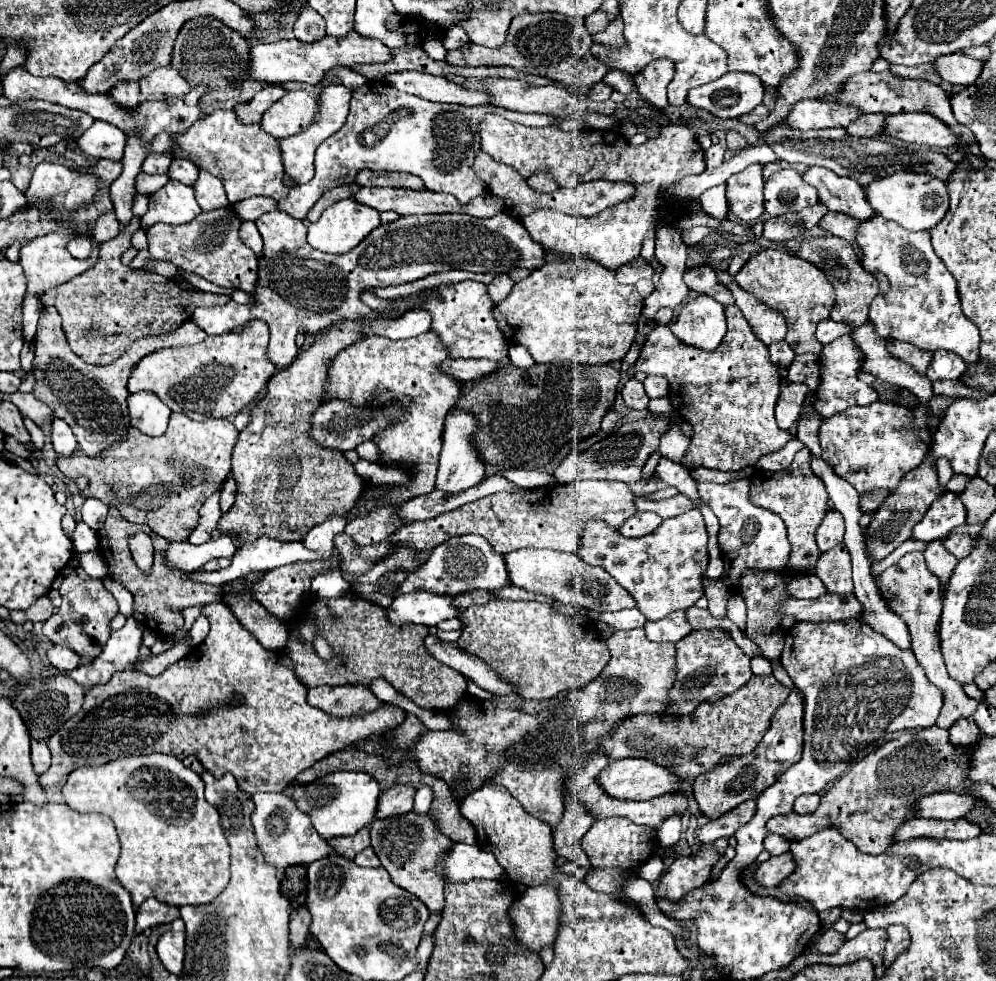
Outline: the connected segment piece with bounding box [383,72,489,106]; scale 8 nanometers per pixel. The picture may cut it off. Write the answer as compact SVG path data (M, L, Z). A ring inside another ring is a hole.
M395 72L387 74L383 82L395 86L401 92L421 96L431 102L447 102L447 104L463 104L463 106L479 106L489 104L489 96L483 92L465 90L443 76L423 74L423 72Z

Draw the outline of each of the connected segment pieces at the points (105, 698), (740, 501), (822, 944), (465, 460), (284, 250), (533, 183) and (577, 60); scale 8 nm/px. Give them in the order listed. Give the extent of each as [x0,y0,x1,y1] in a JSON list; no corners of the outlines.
[[39,600,405,794],[697,476,791,592],[815,928,845,954],[435,410,485,494],[193,210,545,368],[527,172,559,192],[463,12,611,94]]

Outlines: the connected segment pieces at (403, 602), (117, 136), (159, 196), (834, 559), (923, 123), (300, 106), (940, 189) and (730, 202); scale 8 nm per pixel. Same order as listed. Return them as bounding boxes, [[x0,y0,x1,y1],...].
[[385,592,457,626],[77,120,125,160],[141,180,201,228],[815,544,853,594],[883,112,959,150],[263,90,317,138],[863,170,949,230],[727,164,765,220]]

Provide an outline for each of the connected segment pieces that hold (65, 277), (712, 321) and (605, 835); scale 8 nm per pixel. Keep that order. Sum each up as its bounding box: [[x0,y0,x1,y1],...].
[[21,228,100,298],[669,296,727,350],[583,818,659,870]]

